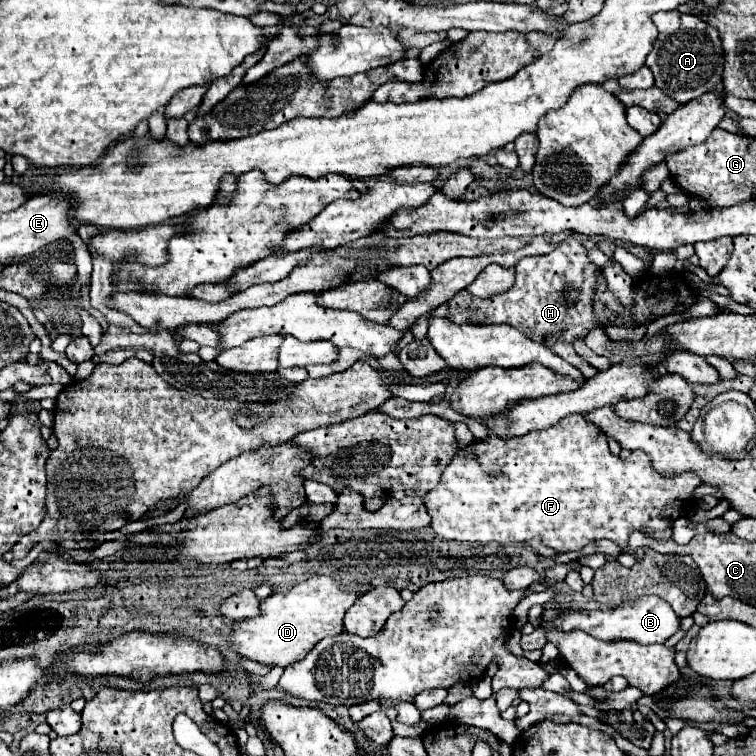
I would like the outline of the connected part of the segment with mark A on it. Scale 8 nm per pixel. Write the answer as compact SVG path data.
M678 10L656 12L652 20L658 28L658 40L654 40L650 56L646 56L646 66L654 74L656 88L662 88L662 92L666 92L672 100L686 104L722 80L724 54L718 30L708 26L698 16L682 14Z

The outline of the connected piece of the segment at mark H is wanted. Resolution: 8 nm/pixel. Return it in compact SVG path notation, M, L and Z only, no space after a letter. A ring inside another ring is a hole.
M566 238L550 254L522 258L516 266L516 284L508 292L496 294L490 298L476 298L476 296L470 296L466 290L458 292L448 302L448 306L450 306L448 318L454 320L456 324L510 324L536 342L546 342L546 336L548 336L548 346L554 346L558 340L572 344L576 338L584 340L586 332L598 326L596 316L592 314L592 294L594 294L594 282L600 276L602 276L602 272L598 266L594 266L588 260L586 248L578 240Z

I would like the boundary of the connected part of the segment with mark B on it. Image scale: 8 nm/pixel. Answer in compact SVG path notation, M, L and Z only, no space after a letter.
M644 596L638 602L630 602L624 608L614 608L614 610L570 610L570 612L560 614L554 622L546 622L546 624L562 632L572 632L574 628L578 628L606 642L632 640L638 644L662 644L674 632L680 630L680 618L658 596Z

